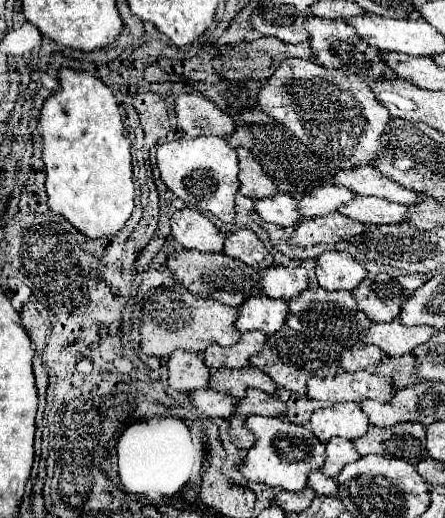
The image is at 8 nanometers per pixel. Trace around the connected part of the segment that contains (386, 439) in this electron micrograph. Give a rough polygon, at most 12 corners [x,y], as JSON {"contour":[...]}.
{"contour":[[418,421],[370,425],[354,439],[360,455],[386,455],[416,465],[426,459]]}

